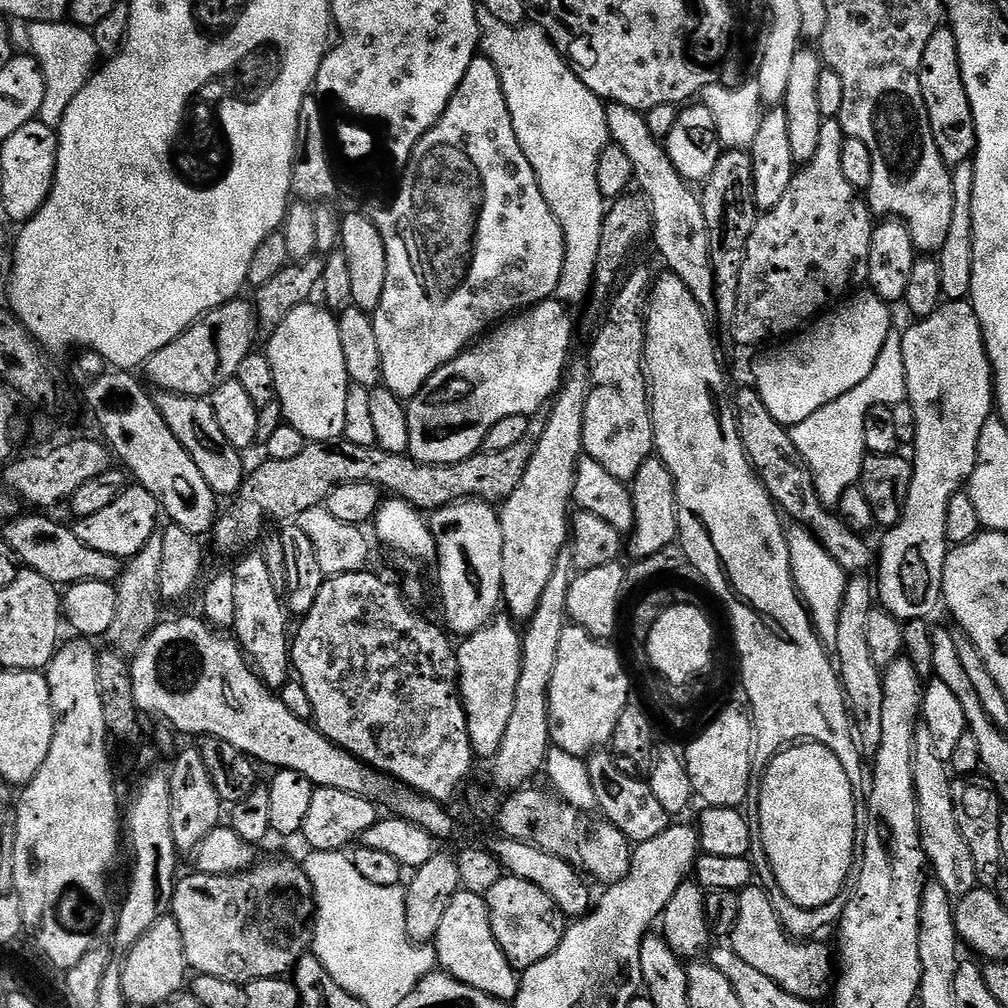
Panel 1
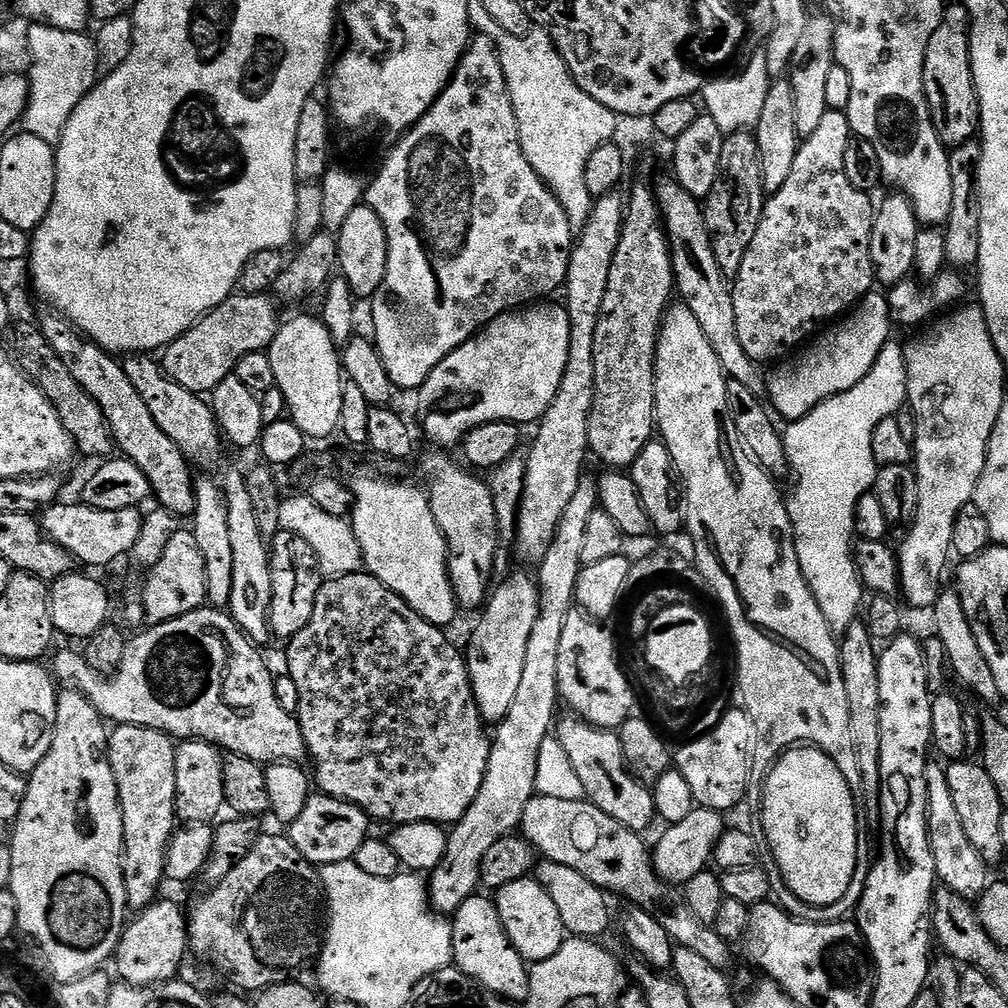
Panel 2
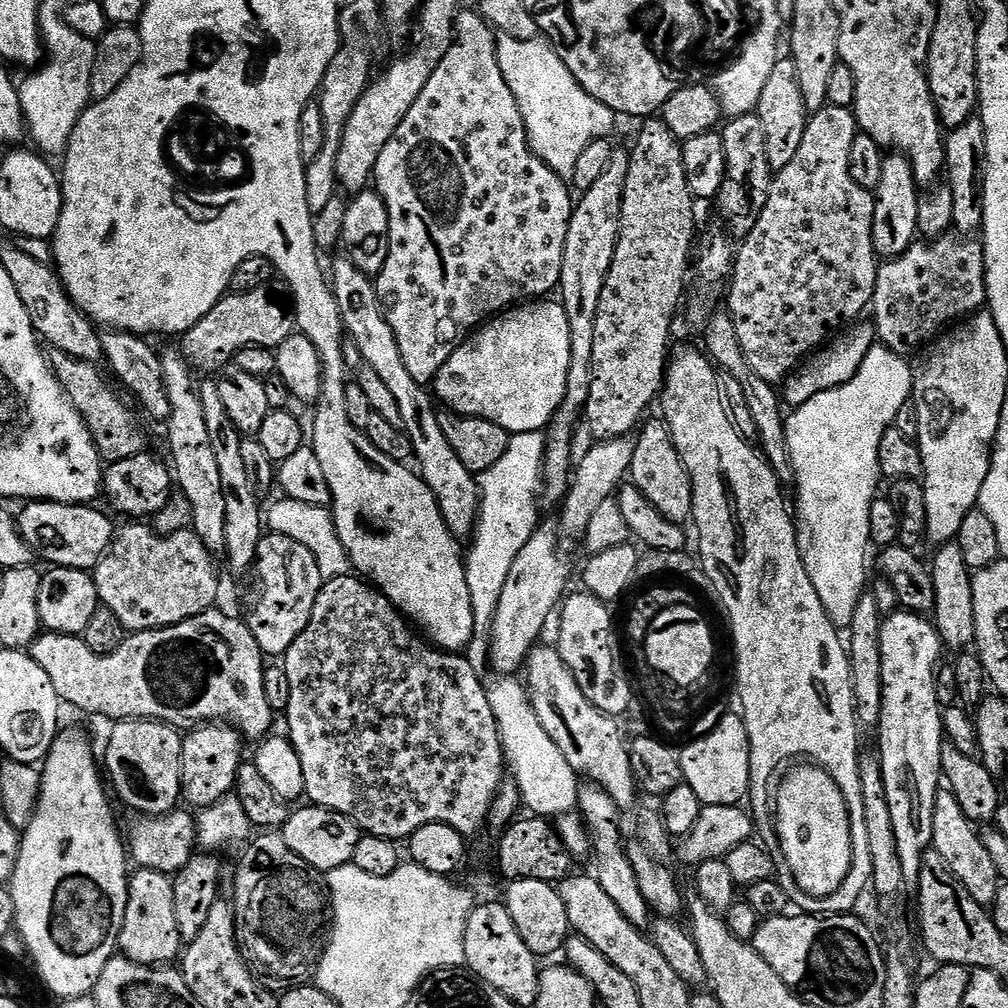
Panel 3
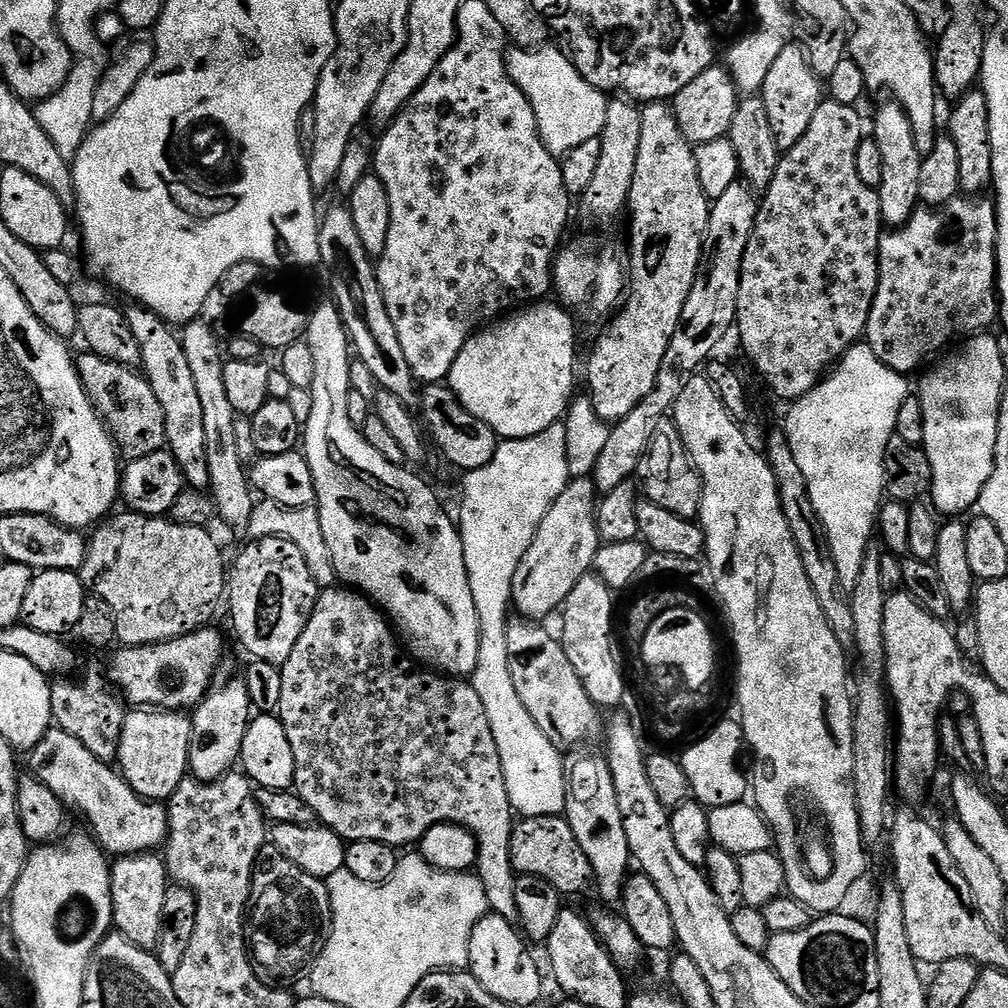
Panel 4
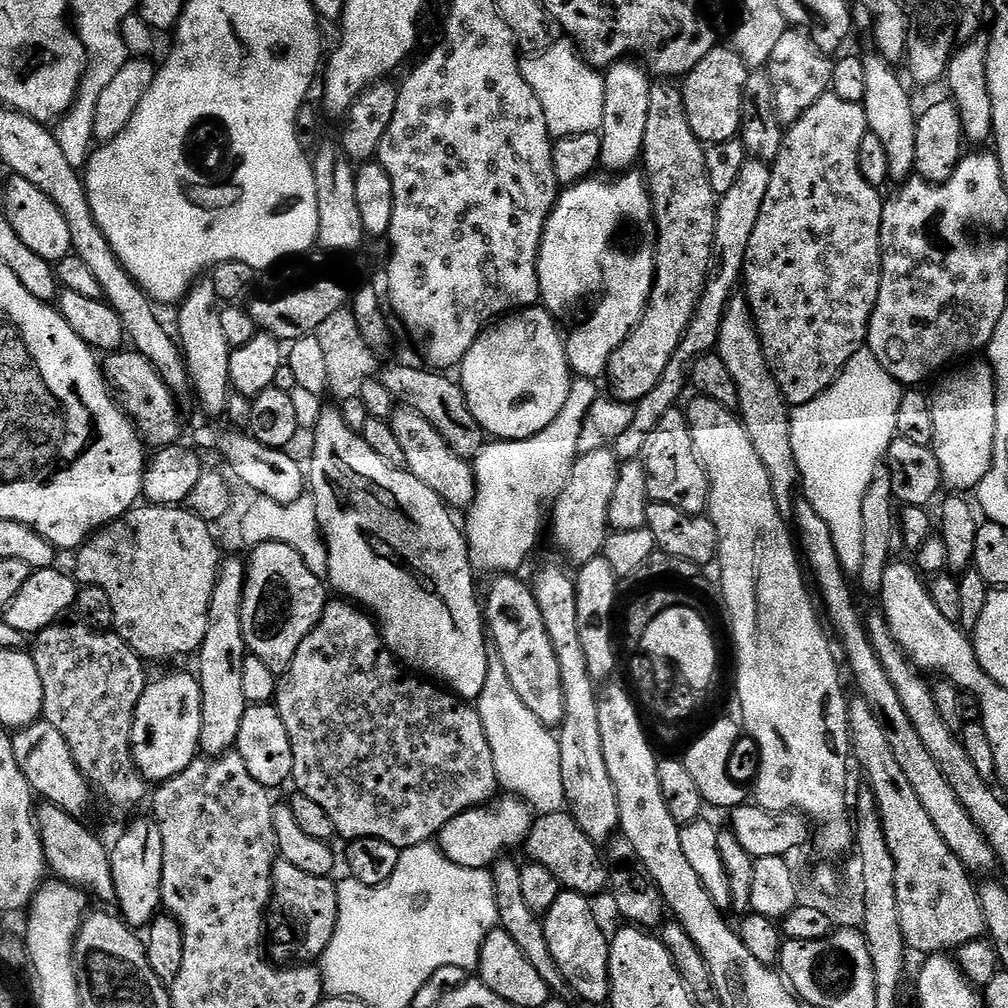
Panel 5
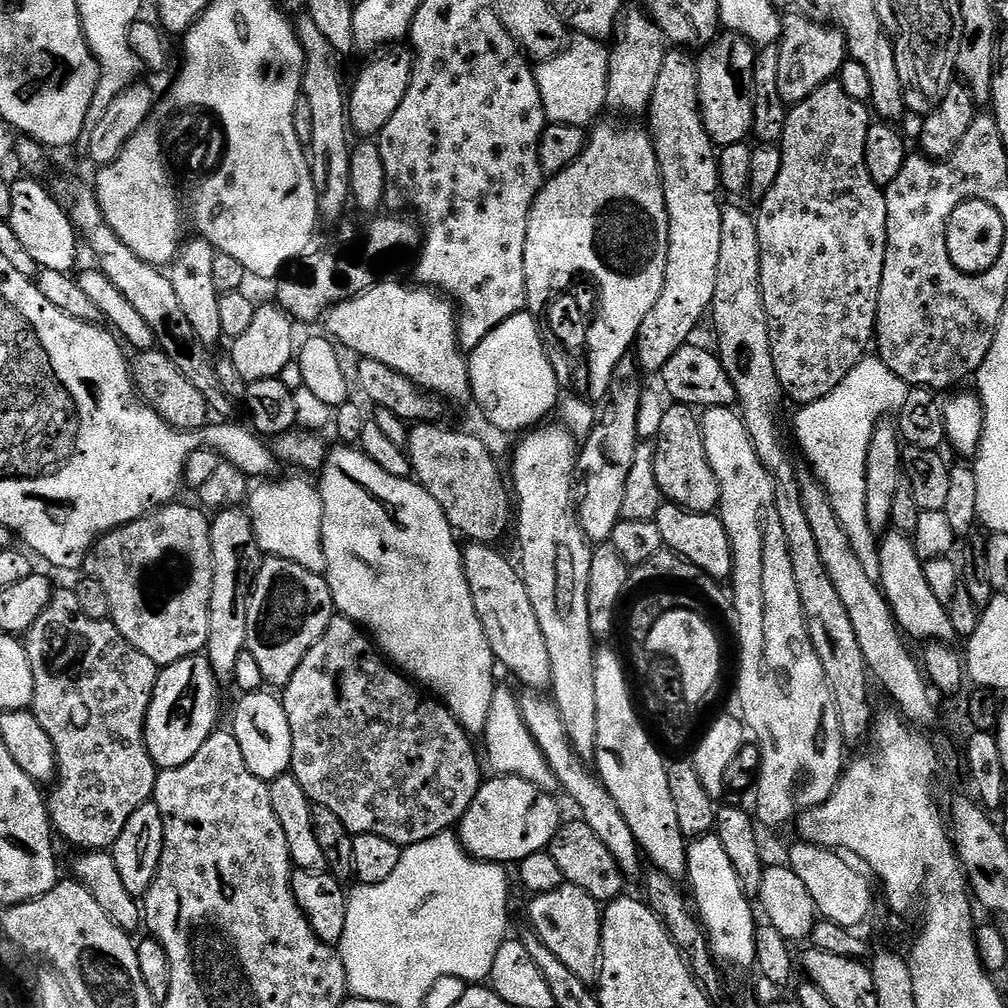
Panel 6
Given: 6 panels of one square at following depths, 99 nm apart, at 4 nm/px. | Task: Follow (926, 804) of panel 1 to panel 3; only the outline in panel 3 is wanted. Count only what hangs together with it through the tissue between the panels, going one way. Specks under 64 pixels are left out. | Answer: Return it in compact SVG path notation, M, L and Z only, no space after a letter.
M941 790L936 794L931 851L937 852L950 874L954 874L954 878L958 878L962 886L966 886L974 902L991 906L1000 889L1002 877L998 874L998 866L994 866L990 853L986 850L977 825L966 818L966 814L962 814L962 806L958 806L958 798L954 798L951 790Z

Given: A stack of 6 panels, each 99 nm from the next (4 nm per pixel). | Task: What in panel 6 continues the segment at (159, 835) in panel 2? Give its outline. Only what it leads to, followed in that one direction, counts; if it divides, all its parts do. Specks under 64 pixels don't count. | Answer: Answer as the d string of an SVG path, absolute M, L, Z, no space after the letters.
M197 654L187 656L173 664L165 664L159 669L154 694L150 698L150 706L146 710L146 722L144 723L144 741L150 758L156 763L157 769L177 768L190 762L194 754L198 754L202 742L210 738L217 731L216 719L220 716L220 688L221 685L212 673L212 667L207 655Z

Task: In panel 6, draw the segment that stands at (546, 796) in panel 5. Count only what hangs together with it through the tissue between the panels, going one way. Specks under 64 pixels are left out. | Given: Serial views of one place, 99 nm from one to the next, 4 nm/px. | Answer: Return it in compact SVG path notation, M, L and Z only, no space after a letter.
M504 686L497 687L490 702L490 714L486 718L482 739L485 752L483 755L486 757L487 767L489 764L493 768L491 770L493 773L517 776L541 790L552 790L557 787L556 776L550 770L542 752L538 750L536 739L530 734L520 714L517 695L507 692Z

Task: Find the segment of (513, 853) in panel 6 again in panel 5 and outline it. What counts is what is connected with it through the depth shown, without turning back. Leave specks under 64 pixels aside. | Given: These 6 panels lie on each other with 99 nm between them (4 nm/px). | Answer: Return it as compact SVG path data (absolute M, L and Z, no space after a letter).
M511 794L501 795L495 804L496 812L492 806L481 806L466 810L458 814L458 818L450 818L450 822L446 822L438 837L438 846L450 862L458 862L458 866L467 868L491 869L507 853L504 852L507 848L516 848L519 844L521 847L527 841L534 821L532 807Z

